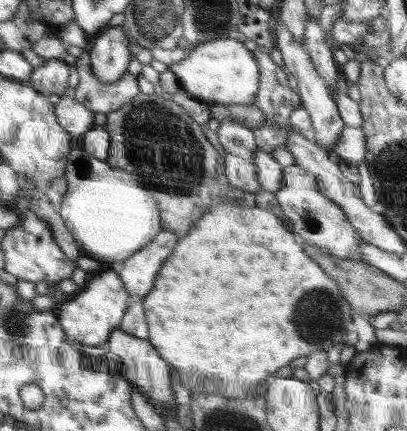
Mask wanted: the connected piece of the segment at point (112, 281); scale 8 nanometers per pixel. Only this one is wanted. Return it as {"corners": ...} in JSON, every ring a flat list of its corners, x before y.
{"corners":[[112,266,98,272,88,284,84,284,83,290,74,300,58,304,59,313,56,315,70,341,86,346,106,346,110,334,118,328,131,300,132,296,127,293,117,267]]}

